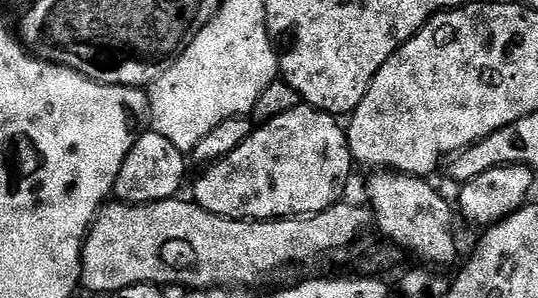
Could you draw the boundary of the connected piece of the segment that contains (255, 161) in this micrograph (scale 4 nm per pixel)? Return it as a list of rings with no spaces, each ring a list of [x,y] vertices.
[[[304,104],[295,107],[275,120],[260,123],[235,152],[206,165],[193,186],[192,201],[199,208],[224,218],[244,218],[255,222],[269,222],[272,218],[299,218],[330,210],[346,197],[349,177],[355,171],[349,136],[336,117]]]

